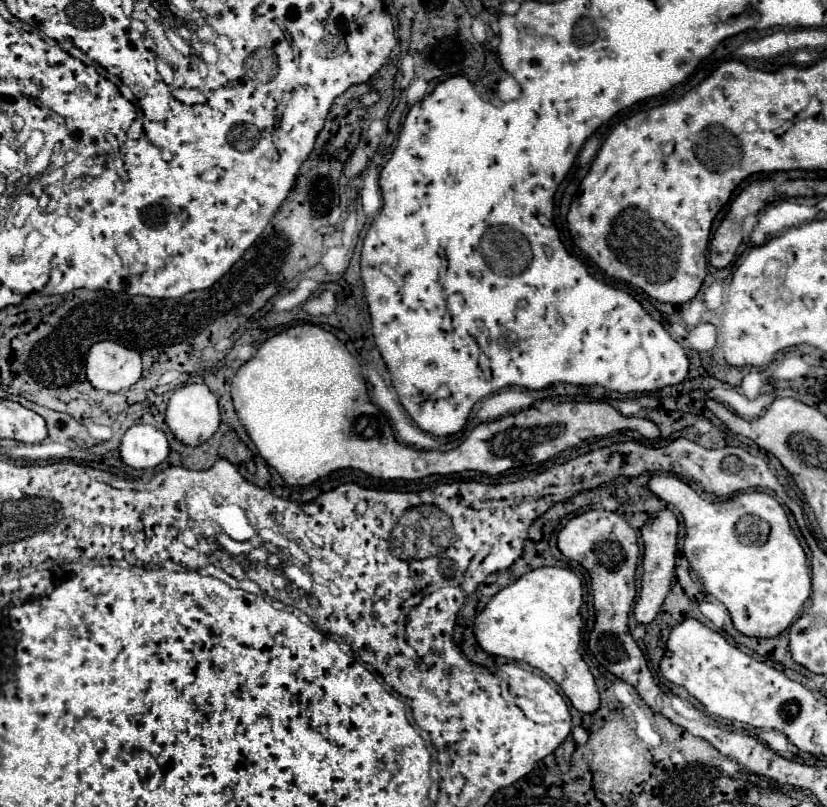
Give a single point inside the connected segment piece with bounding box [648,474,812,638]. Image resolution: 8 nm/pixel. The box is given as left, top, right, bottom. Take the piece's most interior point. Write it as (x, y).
(763, 586)

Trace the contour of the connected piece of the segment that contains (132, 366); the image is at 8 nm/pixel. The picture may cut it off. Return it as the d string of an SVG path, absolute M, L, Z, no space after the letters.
M100 342L88 352L86 374L94 388L122 392L142 376L142 360L136 350L124 348L116 342Z

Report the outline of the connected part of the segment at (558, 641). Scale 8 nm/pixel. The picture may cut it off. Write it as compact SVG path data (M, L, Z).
M536 568L522 578L518 578L514 584L502 588L490 602L488 606L476 616L474 622L474 634L478 644L482 646L484 652L492 656L504 656L510 660L526 662L544 674L548 674L570 698L572 706L580 712L596 712L600 706L600 694L594 684L594 676L588 670L588 664L584 662L582 654L578 652L580 648L580 630L582 630L582 616L580 616L580 606L582 606L582 582L578 576L566 568Z

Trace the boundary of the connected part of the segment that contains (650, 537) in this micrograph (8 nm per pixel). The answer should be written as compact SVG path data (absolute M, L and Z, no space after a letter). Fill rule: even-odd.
M662 510L654 518L650 518L642 528L642 540L644 540L642 568L644 568L644 572L642 572L642 590L640 590L640 596L638 596L636 606L634 606L634 616L640 624L650 624L656 618L664 598L670 592L670 584L672 584L672 576L674 576L674 562L676 562L678 550L678 527L679 522L676 516L670 510Z

